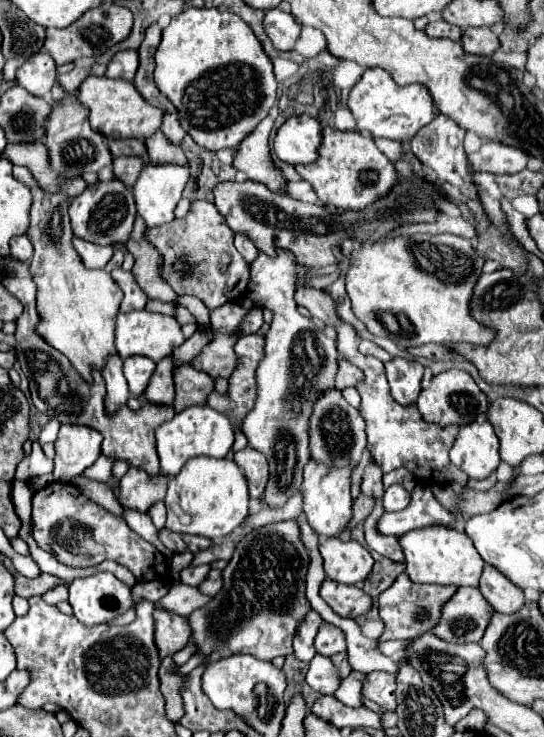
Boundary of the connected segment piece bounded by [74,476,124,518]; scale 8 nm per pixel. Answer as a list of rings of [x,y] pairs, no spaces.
[[[78,476],[74,478],[74,486],[78,486],[92,502],[100,504],[104,510],[110,510],[110,514],[120,514],[120,518],[124,516],[124,508],[118,504],[114,492],[104,482],[94,482],[84,476]]]

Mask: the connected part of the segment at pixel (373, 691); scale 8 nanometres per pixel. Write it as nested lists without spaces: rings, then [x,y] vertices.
[[[370,672],[364,680],[364,696],[368,700],[374,700],[384,710],[396,710],[396,676],[388,672]]]

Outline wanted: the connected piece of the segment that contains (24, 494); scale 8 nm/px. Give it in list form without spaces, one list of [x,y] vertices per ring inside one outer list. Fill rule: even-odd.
[[[14,484],[12,486],[12,502],[16,506],[16,512],[20,516],[22,522],[28,522],[30,514],[32,514],[32,494],[24,484]]]

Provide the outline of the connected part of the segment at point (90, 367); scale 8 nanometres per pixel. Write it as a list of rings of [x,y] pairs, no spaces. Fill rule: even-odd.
[[[14,166],[14,178],[24,182],[34,196],[30,210],[28,238],[34,246],[30,272],[36,282],[36,306],[40,322],[38,336],[62,352],[78,374],[92,384],[92,372],[106,366],[106,358],[114,350],[114,322],[122,300],[122,290],[106,270],[90,270],[78,258],[72,246],[72,228],[68,218],[70,200],[60,194],[44,194],[30,170]]]

